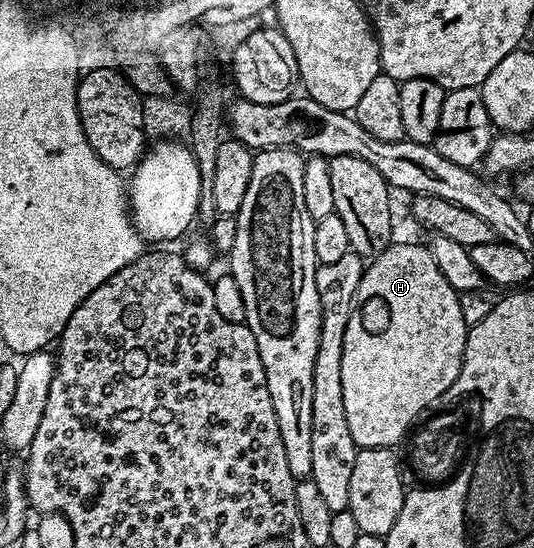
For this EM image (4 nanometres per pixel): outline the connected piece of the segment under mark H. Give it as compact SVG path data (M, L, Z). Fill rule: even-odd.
M393 243L364 268L363 278L357 287L355 306L349 315L349 327L345 327L345 351L341 351L341 395L345 395L345 420L349 423L349 435L353 435L355 444L360 449L389 449L399 444L408 436L415 422L420 420L432 408L431 405L442 393L453 389L457 375L463 366L463 352L467 346L467 330L469 320L463 314L460 294L449 287L449 279L441 275L441 267L437 267L437 259L433 259L430 248L423 245L399 245Z

